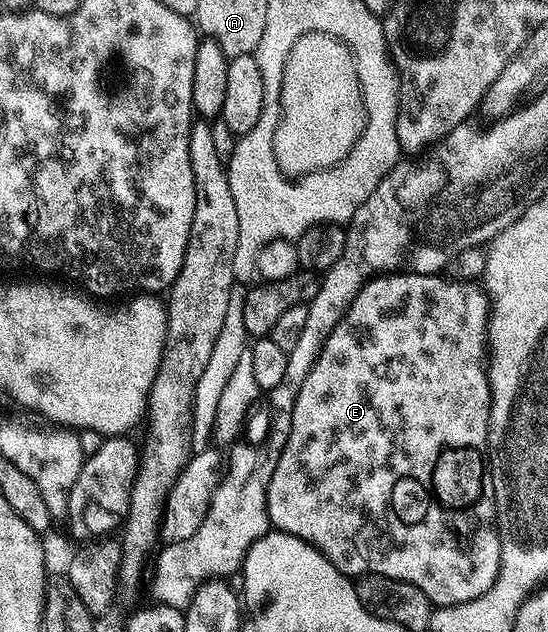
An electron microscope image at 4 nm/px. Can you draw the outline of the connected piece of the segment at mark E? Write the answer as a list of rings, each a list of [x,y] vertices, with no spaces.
[[[396,272],[385,276],[377,276],[370,280],[368,284],[353,298],[349,310],[337,322],[333,334],[325,342],[317,362],[313,362],[313,370],[305,378],[301,386],[301,394],[297,394],[297,406],[293,406],[293,426],[289,430],[289,442],[285,442],[285,450],[281,450],[281,458],[277,458],[277,470],[273,470],[273,478],[269,478],[269,490],[267,491],[267,513],[271,519],[271,528],[293,534],[305,542],[309,542],[313,547],[318,548],[319,552],[337,570],[341,570],[345,575],[358,578],[367,575],[368,572],[385,574],[385,578],[397,578],[401,582],[413,582],[425,598],[431,600],[432,605],[440,608],[451,608],[454,604],[464,604],[489,590],[499,573],[499,558],[501,556],[501,546],[499,545],[499,530],[495,523],[495,498],[493,496],[493,486],[491,485],[491,473],[487,467],[487,423],[489,422],[489,410],[491,409],[491,383],[487,380],[485,371],[485,347],[487,345],[487,317],[489,315],[489,301],[484,289],[478,283],[466,280],[446,278],[439,274],[426,276],[416,272]]]

